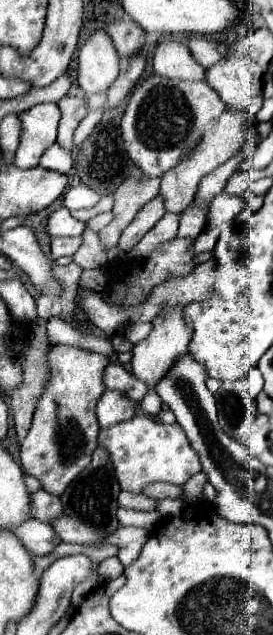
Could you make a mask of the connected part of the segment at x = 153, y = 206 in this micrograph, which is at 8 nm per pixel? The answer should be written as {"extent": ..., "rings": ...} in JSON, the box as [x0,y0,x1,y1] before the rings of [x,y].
{"extent":[120,197,164,251],"rings":[[[154,197],[136,213],[134,221],[124,229],[120,237],[120,247],[124,251],[130,251],[162,219],[162,215],[164,215],[164,203],[160,197]]]}

